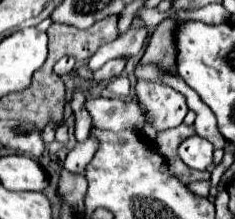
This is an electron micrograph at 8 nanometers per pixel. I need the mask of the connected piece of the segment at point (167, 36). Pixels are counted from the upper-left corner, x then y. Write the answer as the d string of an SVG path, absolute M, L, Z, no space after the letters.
M165 18L159 22L151 34L151 40L145 48L145 54L141 58L141 64L157 64L161 72L177 74L175 72L175 28L179 28L181 22L173 18Z

